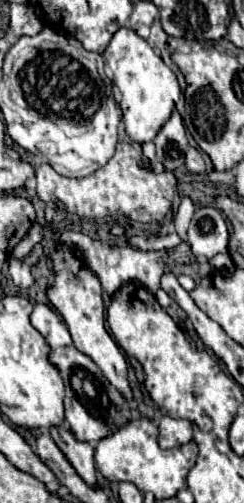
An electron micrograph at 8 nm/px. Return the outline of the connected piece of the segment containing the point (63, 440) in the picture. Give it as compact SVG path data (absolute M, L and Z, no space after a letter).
M51 427L51 439L55 445L61 449L61 453L67 457L67 461L73 465L73 469L79 473L79 477L89 485L89 487L99 487L97 485L97 471L95 471L95 461L93 461L93 447L89 443L79 443L69 427Z

